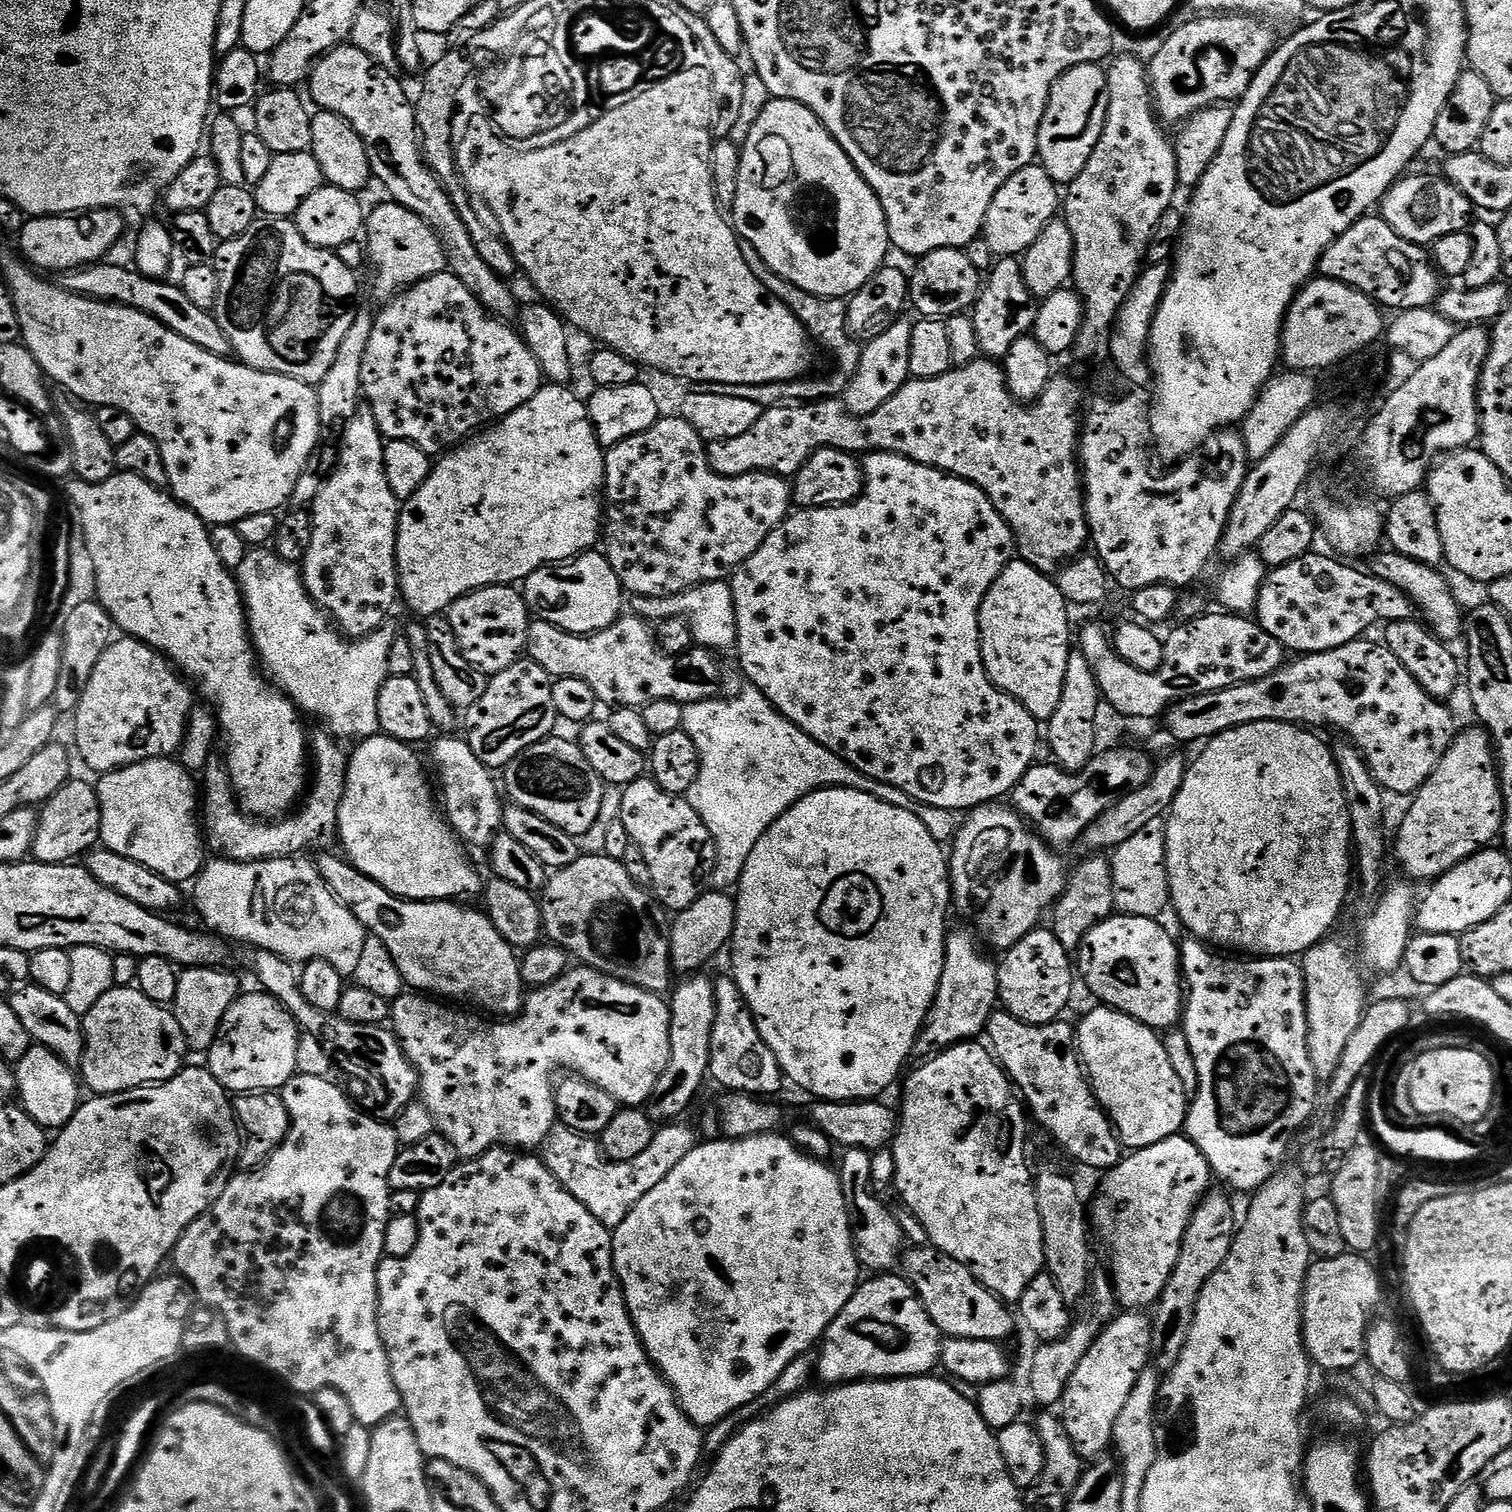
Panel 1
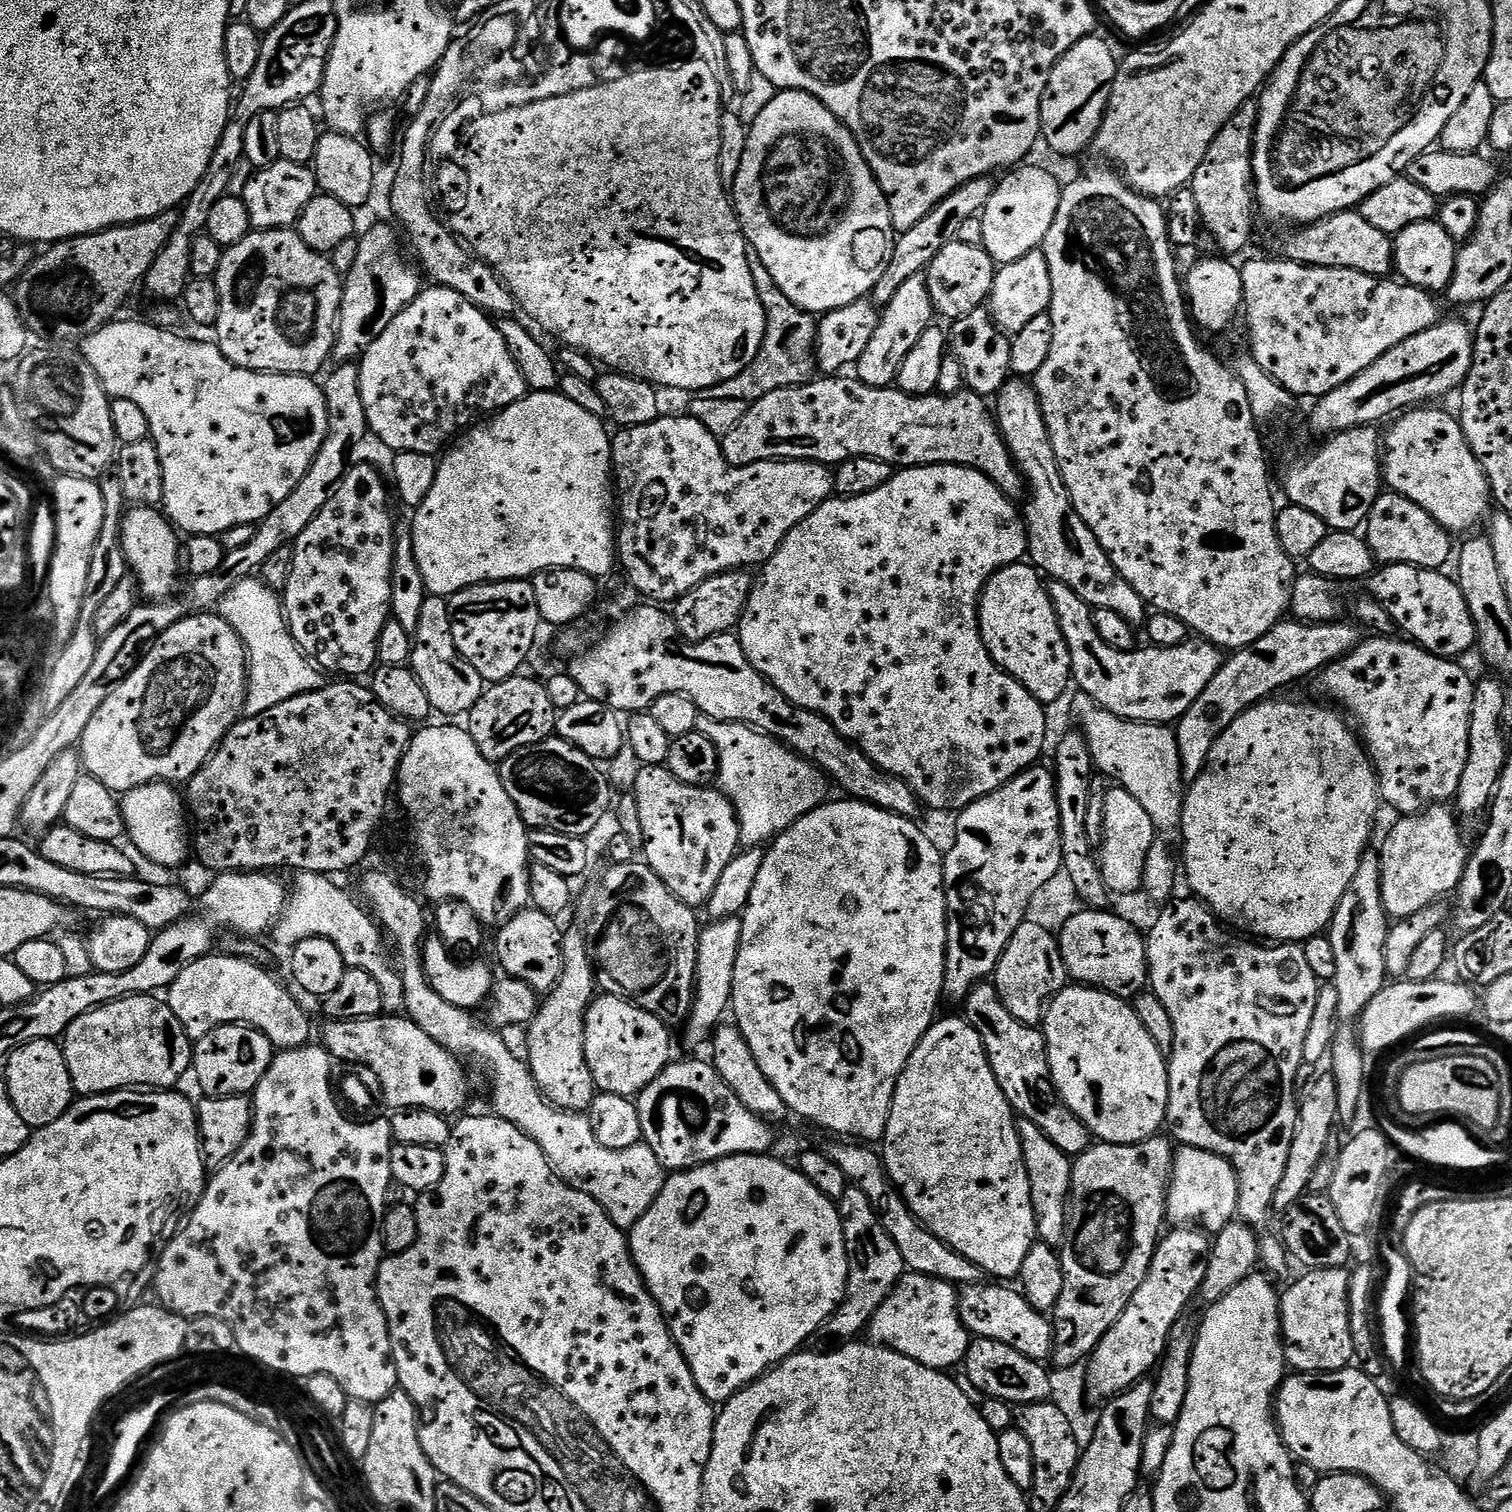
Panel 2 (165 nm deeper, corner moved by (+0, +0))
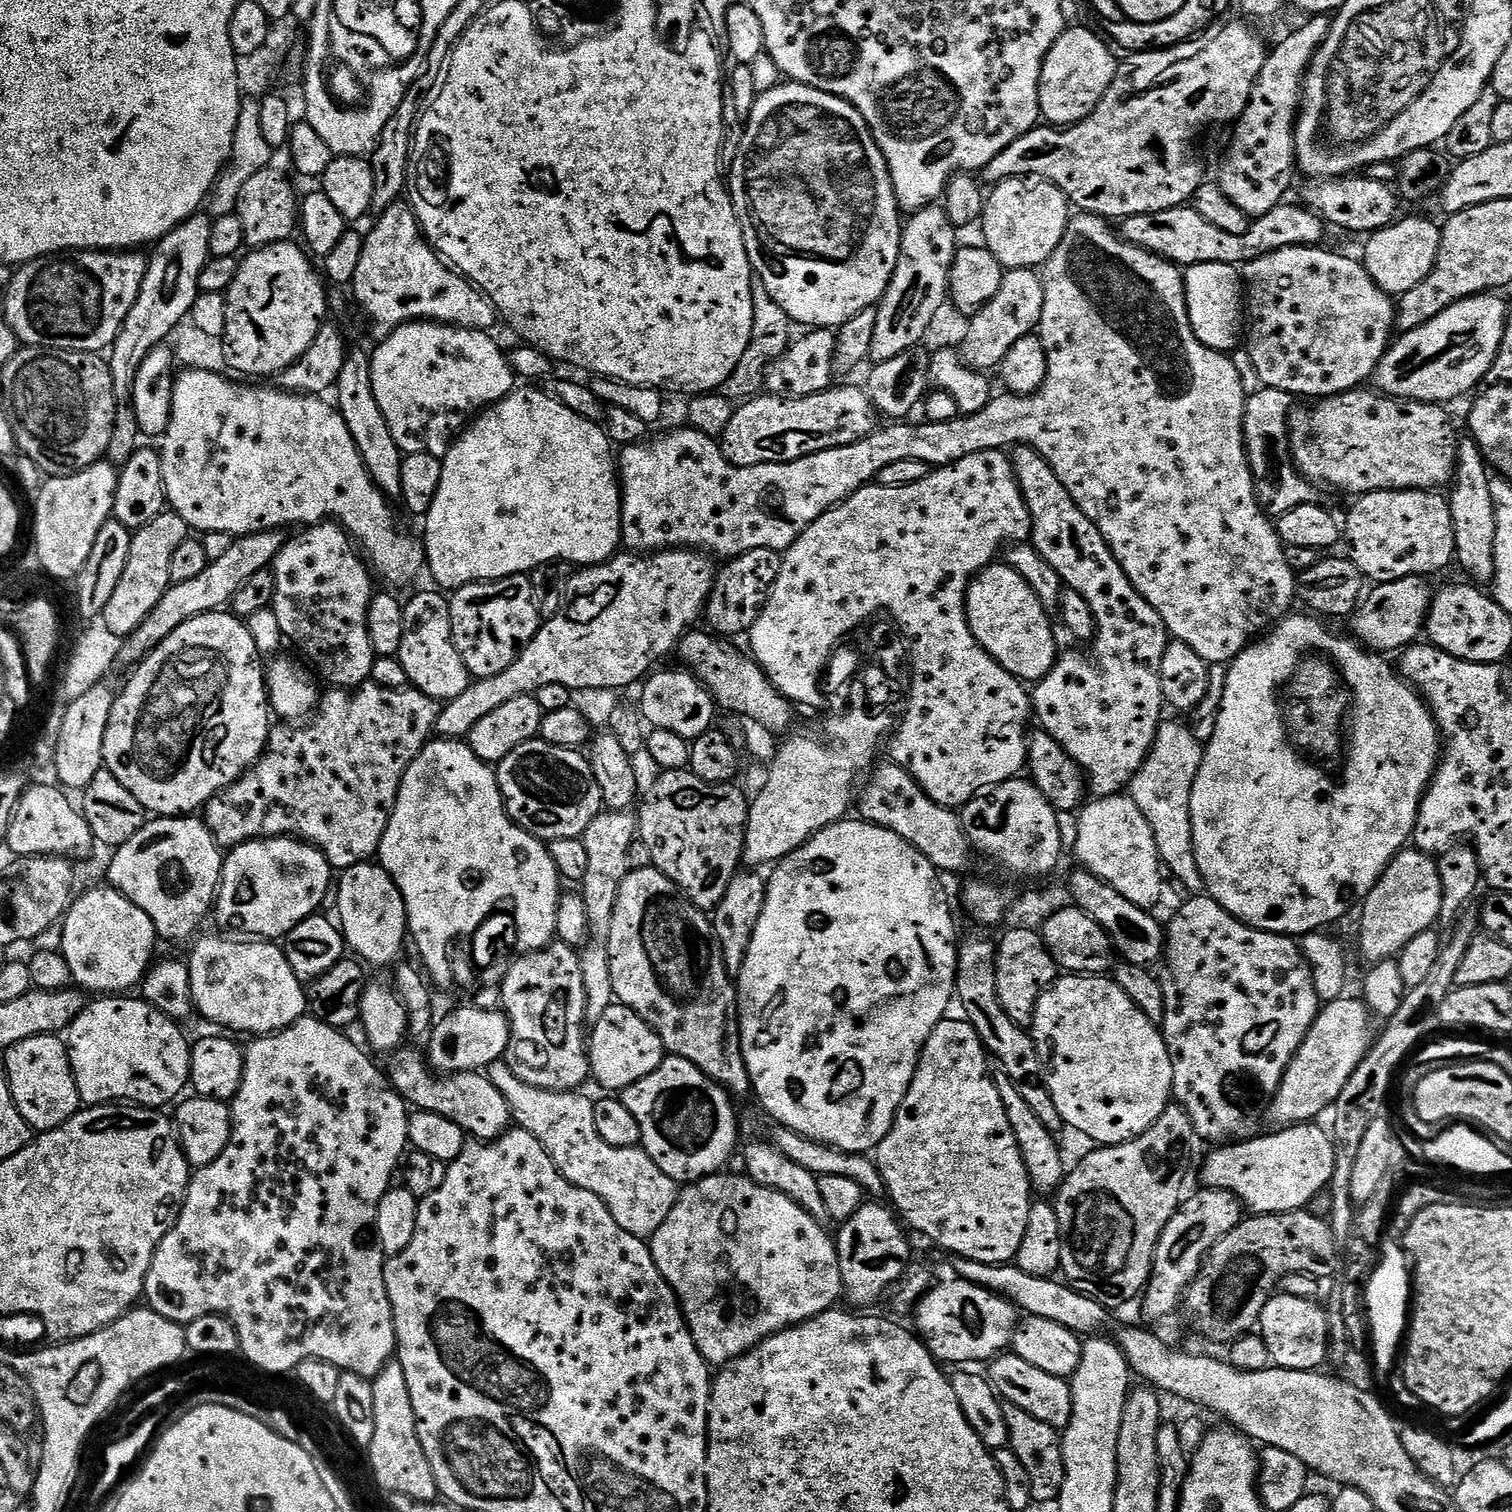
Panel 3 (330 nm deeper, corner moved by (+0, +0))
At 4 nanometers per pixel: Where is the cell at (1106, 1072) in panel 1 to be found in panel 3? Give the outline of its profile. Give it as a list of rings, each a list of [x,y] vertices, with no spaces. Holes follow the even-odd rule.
[[[1061,975],[1038,998],[1036,1009],[1034,1010],[1034,1018],[1030,1025],[1030,1035],[1036,1044],[1043,1067],[1046,1069],[1048,1092],[1054,1098],[1054,1106],[1058,1106],[1058,1114],[1064,1119],[1064,1123],[1069,1129],[1072,1127],[1074,1131],[1081,1132],[1082,1135],[1096,1140],[1092,1142],[1095,1142],[1097,1145],[1124,1144],[1127,1140],[1141,1136],[1168,1109],[1168,1105],[1173,1099],[1172,1063],[1170,1062],[1168,1047],[1164,1041],[1163,1031],[1157,1025],[1152,1024],[1150,1018],[1146,1018],[1146,1014],[1142,1014],[1142,1010],[1138,1006],[1134,1006],[1134,1002],[1130,1002],[1130,998],[1126,998],[1126,990],[1122,990],[1116,985],[1115,979],[1109,978],[1107,975]]]

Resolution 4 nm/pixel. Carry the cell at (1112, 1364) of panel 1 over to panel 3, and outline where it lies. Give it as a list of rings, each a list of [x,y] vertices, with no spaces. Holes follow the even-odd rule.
[[[1205,1187],[1204,1192],[1196,1192],[1192,1197],[1185,1199],[1181,1203],[1180,1211],[1166,1222],[1166,1226],[1160,1235],[1160,1241],[1156,1247],[1156,1257],[1152,1259],[1152,1277],[1148,1280],[1148,1287],[1142,1293],[1144,1300],[1144,1316],[1148,1320],[1164,1320],[1172,1311],[1181,1307],[1184,1294],[1188,1287],[1194,1282],[1202,1262],[1208,1257],[1209,1250],[1215,1246],[1218,1241],[1230,1230],[1234,1230],[1245,1215],[1246,1209],[1240,1203],[1240,1199],[1233,1194],[1221,1188]]]

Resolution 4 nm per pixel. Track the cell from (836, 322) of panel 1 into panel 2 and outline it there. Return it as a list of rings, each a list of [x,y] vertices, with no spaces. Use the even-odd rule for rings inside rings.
[[[747,246],[746,260],[750,265],[755,289],[758,290],[759,300],[763,304],[767,318],[762,346],[759,348],[758,355],[755,356],[755,362],[751,363],[742,374],[724,380],[718,386],[696,390],[692,394],[693,400],[734,398],[736,401],[752,403],[761,400],[766,394],[774,393],[775,390],[811,383],[817,375],[816,340],[819,332],[817,317],[813,313],[794,306],[790,298],[786,298],[786,294],[778,290],[778,284],[774,282],[774,278],[762,263],[762,258],[754,246]]]

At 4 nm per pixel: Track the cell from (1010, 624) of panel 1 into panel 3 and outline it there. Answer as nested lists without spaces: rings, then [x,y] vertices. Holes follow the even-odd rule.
[[[1003,562],[993,563],[982,572],[975,573],[964,598],[964,608],[968,611],[968,625],[974,638],[999,662],[1011,676],[1021,682],[1040,680],[1056,665],[1056,636],[1052,633],[1050,613],[1034,594],[1034,590],[1023,578]]]

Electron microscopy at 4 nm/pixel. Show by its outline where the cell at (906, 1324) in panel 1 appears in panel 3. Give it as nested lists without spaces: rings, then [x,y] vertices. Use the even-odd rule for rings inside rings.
[[[951,1279],[945,1284],[937,1283],[920,1299],[914,1309],[915,1331],[929,1352],[936,1357],[937,1361],[943,1362],[945,1365],[972,1366],[975,1360],[991,1361],[1011,1345],[1012,1335],[1016,1333],[1018,1323],[1018,1309],[1015,1304],[1011,1304],[1004,1297],[997,1296],[996,1293],[986,1290],[982,1286],[972,1284],[969,1280]]]

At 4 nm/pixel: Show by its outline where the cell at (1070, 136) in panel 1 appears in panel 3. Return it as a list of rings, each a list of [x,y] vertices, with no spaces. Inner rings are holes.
[[[1069,27],[1044,59],[1040,75],[1041,117],[1058,128],[1082,122],[1096,109],[1110,82],[1114,82],[1117,67],[1118,60],[1112,57],[1111,50],[1090,29]]]

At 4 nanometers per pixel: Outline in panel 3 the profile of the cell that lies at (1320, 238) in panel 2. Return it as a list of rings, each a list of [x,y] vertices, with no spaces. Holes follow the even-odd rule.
[[[1285,202],[1274,210],[1255,217],[1245,232],[1233,230],[1227,232],[1222,226],[1214,226],[1214,222],[1206,222],[1202,214],[1198,214],[1195,206],[1181,206],[1170,210],[1158,210],[1150,214],[1126,216],[1119,221],[1119,235],[1127,242],[1147,252],[1153,252],[1171,264],[1190,269],[1195,264],[1235,264],[1243,266],[1251,260],[1262,258],[1271,252],[1283,248],[1302,248],[1316,246],[1324,236],[1325,221],[1316,213],[1304,207],[1303,203]]]

